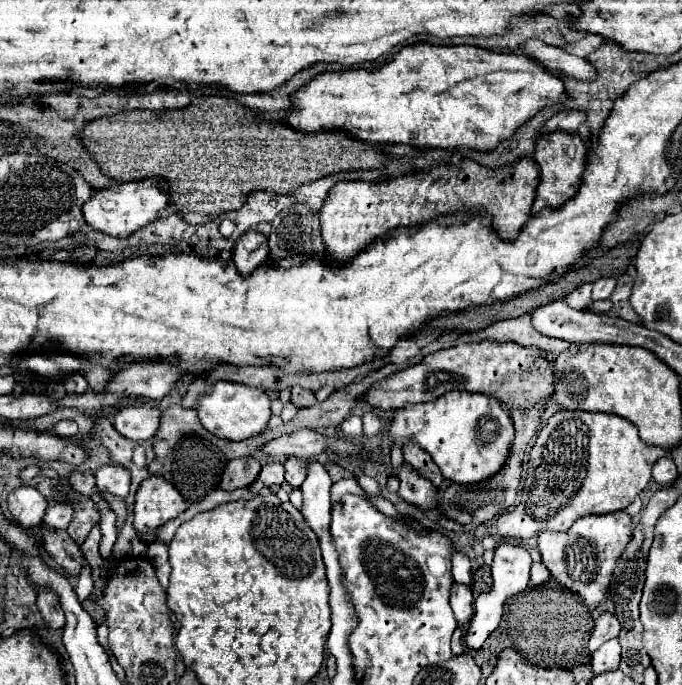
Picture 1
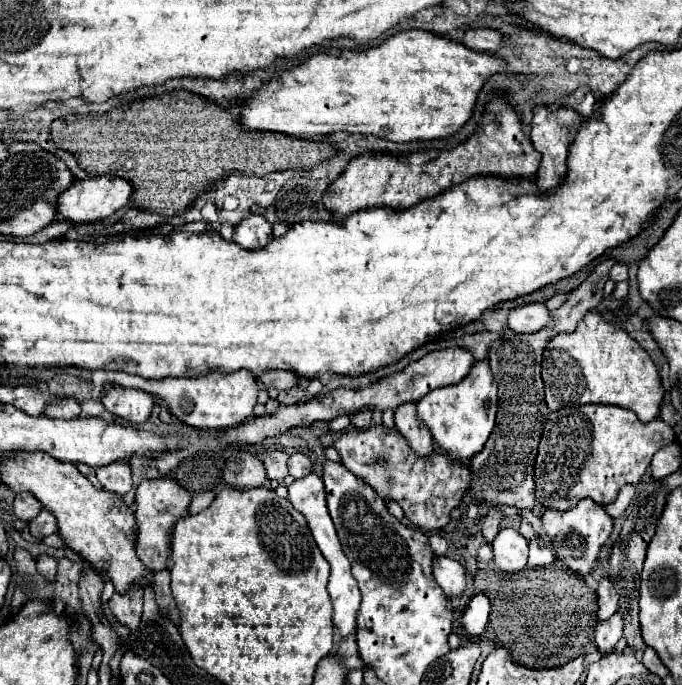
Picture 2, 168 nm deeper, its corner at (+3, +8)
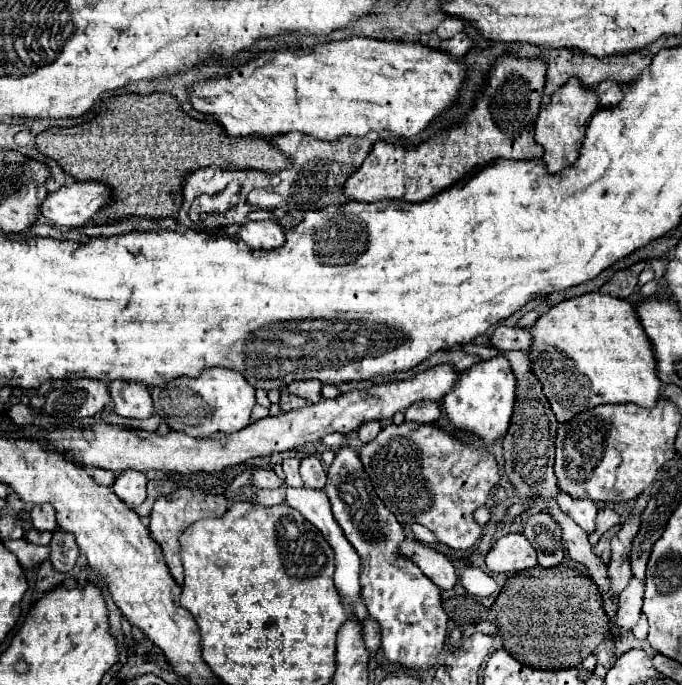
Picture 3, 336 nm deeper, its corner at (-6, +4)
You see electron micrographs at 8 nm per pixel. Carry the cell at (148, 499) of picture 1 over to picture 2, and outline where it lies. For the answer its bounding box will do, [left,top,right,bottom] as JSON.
[136,479,190,571]

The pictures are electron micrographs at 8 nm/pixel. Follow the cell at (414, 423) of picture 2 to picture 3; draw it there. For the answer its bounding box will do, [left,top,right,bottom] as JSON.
[405,401,441,423]

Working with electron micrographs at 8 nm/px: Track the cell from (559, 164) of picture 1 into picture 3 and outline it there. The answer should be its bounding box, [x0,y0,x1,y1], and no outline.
[535,77,599,173]

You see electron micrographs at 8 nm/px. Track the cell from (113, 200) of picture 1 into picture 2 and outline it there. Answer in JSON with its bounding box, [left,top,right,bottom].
[58,177,134,223]

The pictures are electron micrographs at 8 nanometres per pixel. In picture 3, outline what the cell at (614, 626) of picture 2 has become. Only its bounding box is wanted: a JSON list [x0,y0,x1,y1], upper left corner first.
[615,579,645,631]

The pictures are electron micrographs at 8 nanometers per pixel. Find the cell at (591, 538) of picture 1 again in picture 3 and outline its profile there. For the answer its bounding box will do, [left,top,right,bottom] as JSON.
[557,491,597,533]

